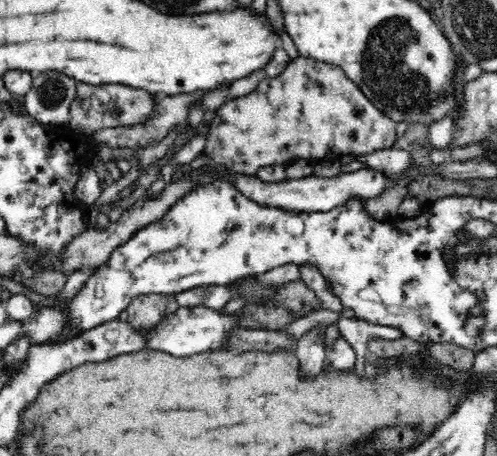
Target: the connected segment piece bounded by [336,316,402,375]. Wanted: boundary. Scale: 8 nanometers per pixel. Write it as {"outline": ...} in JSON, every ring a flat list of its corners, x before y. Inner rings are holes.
{"outline":[[356,316,341,317,336,321,344,337,355,350,357,361,354,365,356,373,364,374,364,356,368,354,368,343,372,339,396,340,402,337,402,331,390,326,372,324]]}

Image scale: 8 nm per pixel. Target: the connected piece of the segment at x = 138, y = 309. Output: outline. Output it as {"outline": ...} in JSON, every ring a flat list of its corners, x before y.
{"outline":[[174,294,140,295,127,306,127,321,135,330,150,330,162,322,164,316,179,307]]}

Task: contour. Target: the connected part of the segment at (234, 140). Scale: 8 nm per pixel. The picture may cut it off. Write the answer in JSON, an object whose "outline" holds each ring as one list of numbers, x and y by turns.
{"outline":[[299,55,285,68,285,70,275,78,262,78,256,88,238,98,228,100,220,108,216,110,216,117,209,124,208,133,204,140,203,154,210,156,216,163,223,164,227,169,236,173,246,175,254,175,256,170,263,166,282,165,284,167,290,165,299,158,305,158,312,164,320,162,337,162,344,155,360,155,370,154,375,150,395,148,396,140,396,123,387,117,367,96,362,93,358,85,350,78,346,77,346,73,342,71,342,67,334,66,332,63,320,62,313,58,306,58]]}

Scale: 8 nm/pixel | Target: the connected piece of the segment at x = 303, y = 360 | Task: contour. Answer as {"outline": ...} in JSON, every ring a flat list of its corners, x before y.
{"outline":[[314,326,295,343,295,355,300,362,300,370,304,376,314,376,322,370,326,357,325,332,327,326]]}

